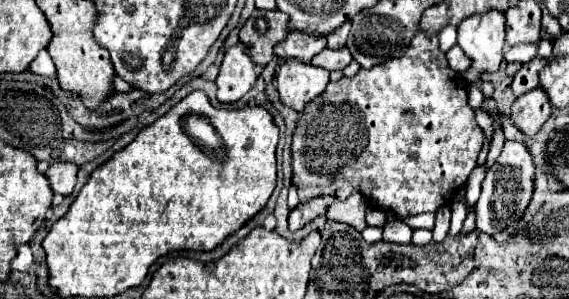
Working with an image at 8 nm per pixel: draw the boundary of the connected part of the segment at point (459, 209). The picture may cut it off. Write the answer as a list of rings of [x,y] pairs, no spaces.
[[[466,200],[452,202],[452,204],[450,204],[450,210],[452,210],[452,224],[450,224],[450,232],[448,232],[448,236],[460,232],[462,224],[464,224],[464,220],[466,220]]]

